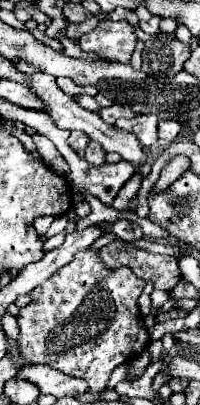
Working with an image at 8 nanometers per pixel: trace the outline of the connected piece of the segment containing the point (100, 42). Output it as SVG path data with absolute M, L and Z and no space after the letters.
M103 21L95 27L95 31L79 39L81 49L95 51L103 59L119 61L119 63L129 63L135 43L137 37L133 33L133 27L127 21L119 21L119 23Z

